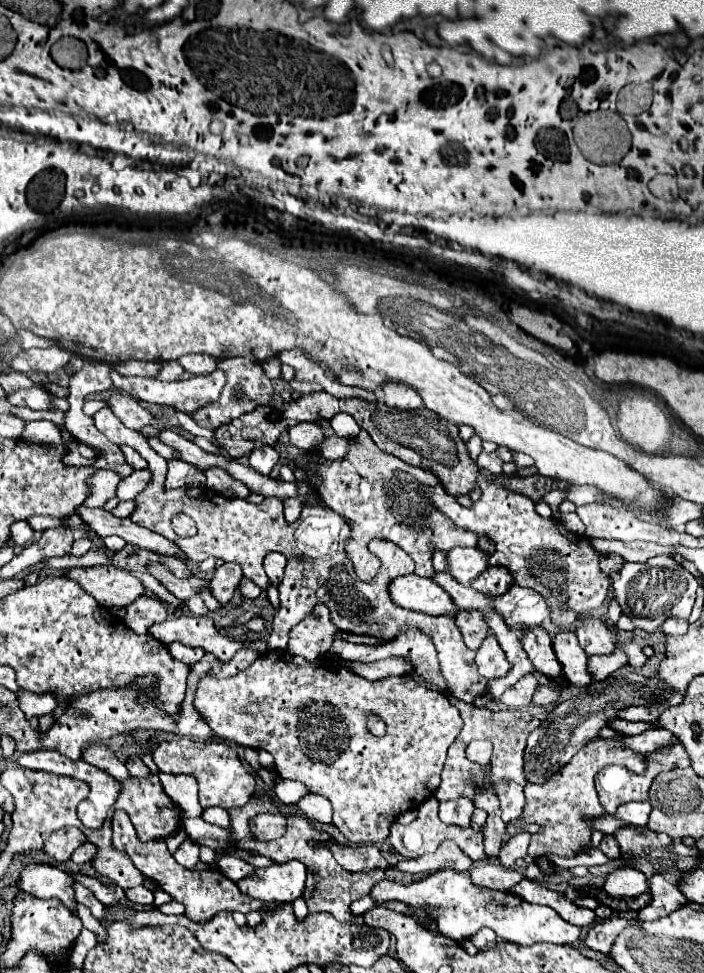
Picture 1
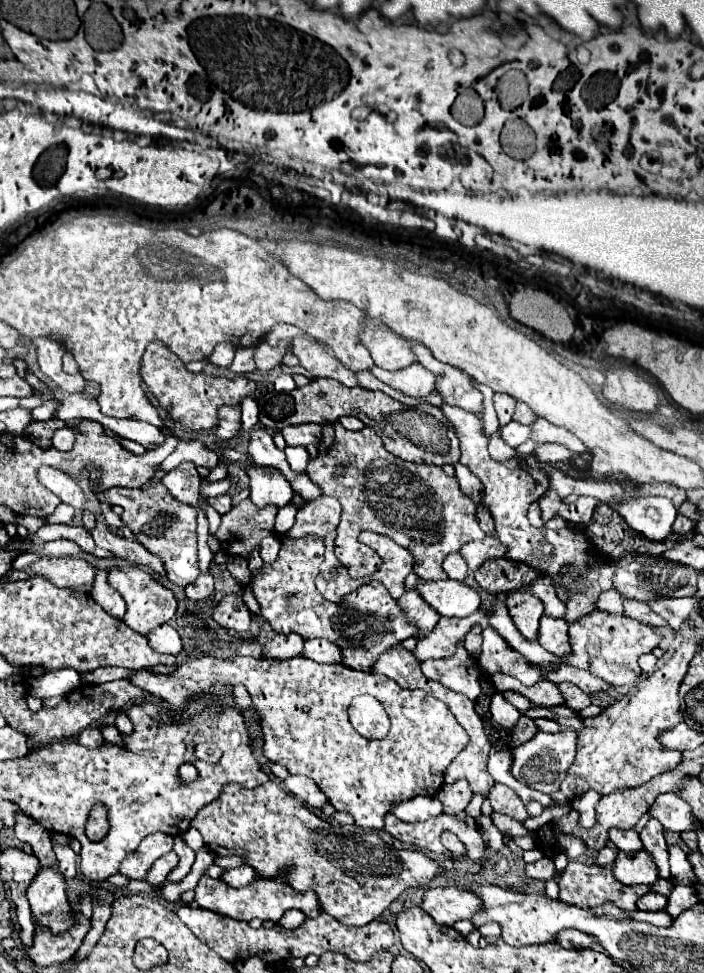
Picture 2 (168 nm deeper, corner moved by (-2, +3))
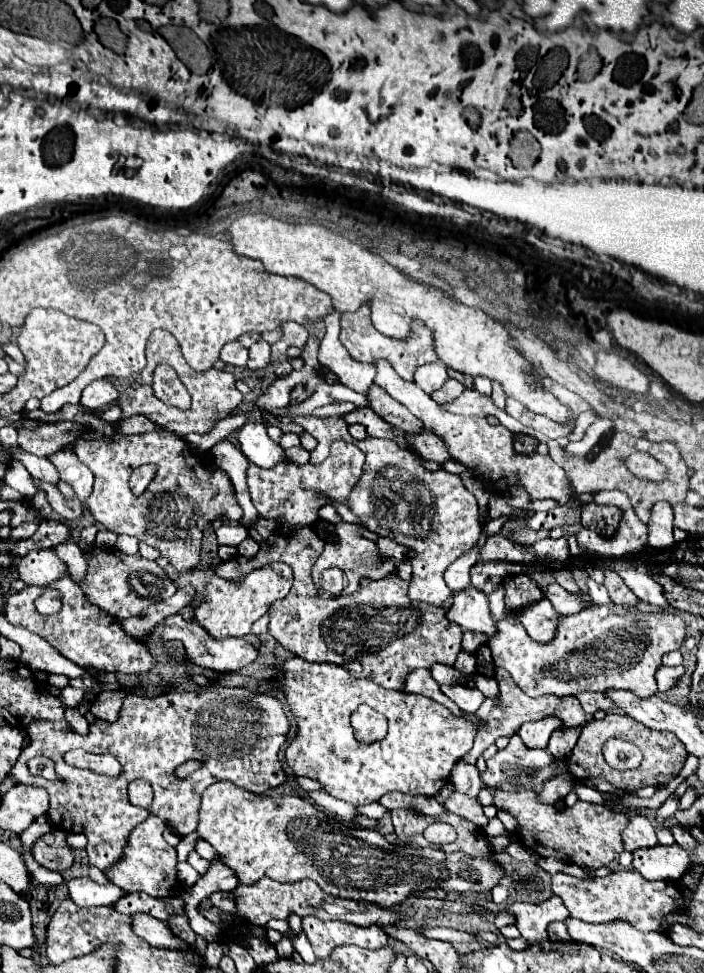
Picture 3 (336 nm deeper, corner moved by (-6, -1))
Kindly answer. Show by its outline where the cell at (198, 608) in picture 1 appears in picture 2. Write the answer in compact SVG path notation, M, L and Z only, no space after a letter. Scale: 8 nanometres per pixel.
M157 472L153 480L157 482L153 488L143 490L127 490L127 488L111 488L107 492L97 492L97 500L107 500L111 504L123 506L123 522L135 532L139 544L143 544L149 552L163 558L169 568L171 582L183 588L185 584L197 580L197 512L195 508L175 500L169 490L161 484L163 472Z

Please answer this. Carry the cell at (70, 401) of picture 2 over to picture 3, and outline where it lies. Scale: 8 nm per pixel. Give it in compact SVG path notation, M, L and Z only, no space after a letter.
M101 378L91 382L81 396L81 406L89 408L89 410L97 410L101 406L107 406L111 402L115 402L119 396L115 384L111 382L111 378Z

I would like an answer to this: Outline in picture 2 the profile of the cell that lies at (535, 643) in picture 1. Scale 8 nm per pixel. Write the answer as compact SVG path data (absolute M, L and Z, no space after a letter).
M515 592L507 598L505 604L517 630L527 640L537 640L537 624L543 616L543 604L529 592Z

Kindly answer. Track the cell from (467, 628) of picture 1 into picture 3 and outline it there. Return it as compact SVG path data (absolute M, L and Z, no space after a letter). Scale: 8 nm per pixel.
M465 632L465 636L463 636L463 650L475 652L485 642L487 642L487 638L483 634L479 634L479 632Z

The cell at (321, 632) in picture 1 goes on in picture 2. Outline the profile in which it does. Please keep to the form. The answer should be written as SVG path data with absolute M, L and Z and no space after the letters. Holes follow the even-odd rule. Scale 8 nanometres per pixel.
M317 536L299 540L285 538L281 542L279 558L273 564L263 564L263 574L253 576L251 580L251 588L255 592L261 615L278 633L297 632L305 640L327 638L337 642L343 648L345 666L369 672L383 650L415 636L415 628L407 624L399 604L379 582L361 586L341 602L325 600L315 588L315 578L323 564L323 552L323 540ZM293 608L297 608L297 612L293 612Z

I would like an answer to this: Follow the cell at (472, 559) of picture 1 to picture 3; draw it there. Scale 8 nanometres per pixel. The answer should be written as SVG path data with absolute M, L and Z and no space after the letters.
M503 534L491 536L485 542L485 548L481 550L481 560L489 562L489 560L499 560L499 562L513 562L513 564L523 564L525 562L525 554L521 552L521 546L515 546L509 538L505 538Z

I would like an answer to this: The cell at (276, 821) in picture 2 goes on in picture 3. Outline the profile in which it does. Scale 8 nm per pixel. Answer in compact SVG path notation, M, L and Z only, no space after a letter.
M217 782L203 792L197 832L203 840L207 840L217 850L221 862L227 864L237 874L241 884L255 884L263 876L269 876L283 884L309 878L333 896L373 902L381 908L393 908L409 894L427 888L443 888L445 892L461 892L461 894L491 892L505 876L503 864L491 856L473 858L465 852L447 854L433 848L425 850L413 846L395 846L387 842L377 830L339 824L337 820L329 818L325 812L317 810L305 798L251 794L231 782Z

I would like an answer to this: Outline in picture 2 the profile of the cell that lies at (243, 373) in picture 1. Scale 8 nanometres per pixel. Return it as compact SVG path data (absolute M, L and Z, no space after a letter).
M151 342L149 348L145 350L143 358L141 358L141 378L143 382L149 386L151 394L159 400L159 404L167 410L167 414L193 430L211 430L219 424L219 408L221 406L239 406L243 396L251 396L257 390L255 380L247 378L247 376L237 376L237 378L217 378L217 376L209 376L209 374L195 374L185 370L185 366L181 364L181 360L169 352L163 344L159 342Z

